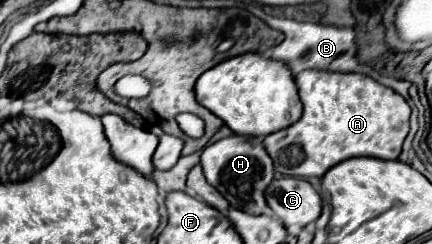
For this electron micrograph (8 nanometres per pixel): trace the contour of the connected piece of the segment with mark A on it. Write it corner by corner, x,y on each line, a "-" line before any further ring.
307,69
295,75
299,97
303,101
303,115
293,125
269,133
263,137
263,145
273,159
275,171
289,177
323,177
333,165
351,157
379,157
379,159
397,159
401,153
403,139
409,131
411,109
403,97
393,89
377,83
375,79
361,73
335,73

